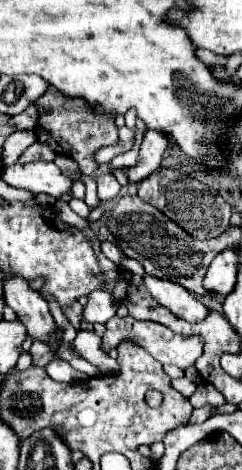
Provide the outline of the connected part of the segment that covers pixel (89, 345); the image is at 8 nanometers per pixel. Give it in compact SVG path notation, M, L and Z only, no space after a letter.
M79 330L77 340L73 340L73 344L71 344L71 350L75 354L79 354L81 358L89 360L93 366L97 366L101 370L101 374L115 374L115 370L117 370L117 360L109 358L101 350L101 336L97 336L95 332Z

